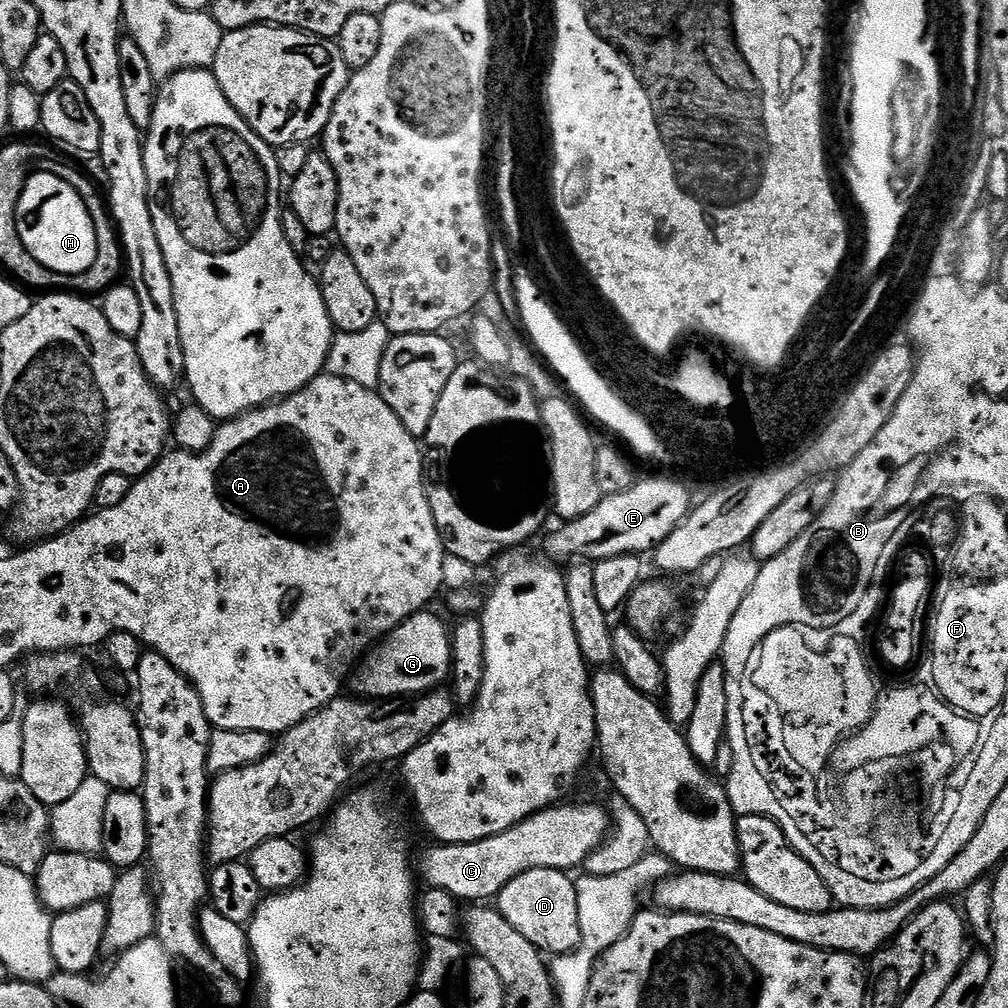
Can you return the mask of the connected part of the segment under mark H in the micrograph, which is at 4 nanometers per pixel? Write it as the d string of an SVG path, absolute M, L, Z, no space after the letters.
M33 171L24 183L16 207L18 234L30 250L37 265L48 272L76 276L96 260L96 231L87 206L82 202L75 183L63 180L52 172Z

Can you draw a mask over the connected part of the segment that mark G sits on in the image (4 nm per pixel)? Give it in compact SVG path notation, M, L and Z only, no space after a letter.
M428 610L416 612L408 620L403 620L402 623L400 623L393 632L388 633L387 636L383 637L383 639L381 639L379 643L375 645L374 650L369 651L367 655L365 655L363 659L359 661L358 667L354 672L354 680L356 676L355 695L357 697L367 698L369 700L379 700L381 702L388 702L388 699L390 699L391 696L408 696L407 698L415 698L425 692L431 692L433 690L439 689L441 685L443 685L440 683L442 683L443 680L445 683L445 681L449 679L452 670L452 641L450 639L450 632L447 627L444 629L444 624L439 620L438 617L431 616L430 613L431 611Z

